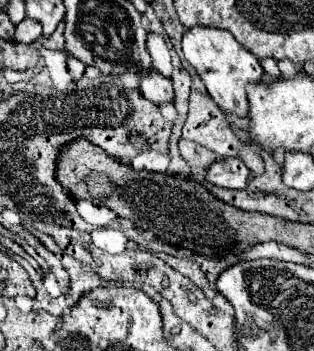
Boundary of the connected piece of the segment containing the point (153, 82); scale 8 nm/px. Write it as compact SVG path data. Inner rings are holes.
M150 69L146 73L138 75L140 79L140 91L146 99L150 99L152 103L162 103L162 101L172 101L174 99L174 89L172 89L172 81L164 75L160 75L156 69Z

